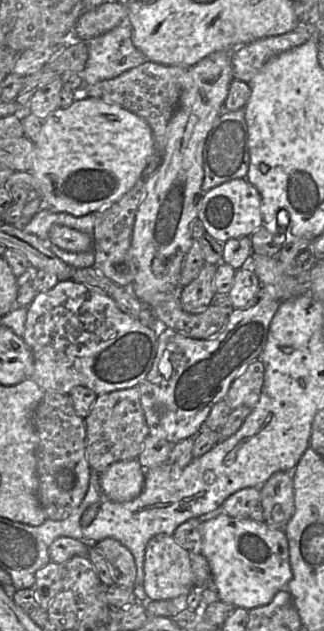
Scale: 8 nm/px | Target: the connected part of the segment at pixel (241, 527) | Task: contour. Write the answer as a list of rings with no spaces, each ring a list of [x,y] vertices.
[[[219,513],[202,522],[200,553],[209,563],[219,601],[235,608],[249,611],[270,603],[292,578],[285,531],[272,529],[264,521]]]

